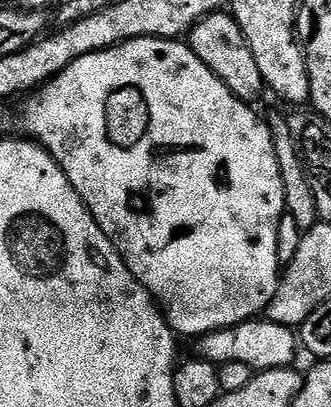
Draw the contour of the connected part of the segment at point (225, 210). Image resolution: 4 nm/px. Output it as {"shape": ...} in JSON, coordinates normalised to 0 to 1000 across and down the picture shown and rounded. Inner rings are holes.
{"shape":[[[396,96],[387,106],[366,106],[356,115],[332,115],[314,125],[293,130],[269,130],[257,140],[245,140],[233,150],[221,150],[190,172],[181,184],[169,184],[151,204],[133,204],[91,236],[94,243],[69,263],[69,322],[66,329],[79,339],[109,349],[118,359],[133,361],[139,371],[178,398],[178,408],[208,435],[208,445],[221,455],[221,464],[233,464],[233,474],[248,479],[263,511],[275,516],[275,531],[311,555],[317,582],[335,587],[335,600],[360,617],[360,629],[378,641],[384,658],[402,671],[402,681],[414,681],[414,690],[426,690],[432,708],[468,732],[468,742],[486,749],[486,762],[505,779],[505,791],[517,796],[520,813],[553,823],[589,823],[586,828],[610,828],[631,821],[634,813],[677,813],[686,803],[710,803],[719,794],[746,794],[758,784],[792,776],[807,762],[807,752],[825,740],[831,713],[843,698],[849,673],[849,654],[837,631],[837,577],[840,553],[864,521],[861,457],[849,445],[849,415],[837,405],[837,376],[825,366],[825,337],[819,322],[807,312],[804,290],[770,275],[773,265],[755,253],[731,253],[716,236],[671,204],[668,197],[631,170],[631,160],[619,160],[619,150],[607,150],[607,140],[595,140],[595,130],[577,125],[574,113],[562,103],[532,101],[523,96]],[[251,351],[251,400],[263,413],[248,420],[227,403],[227,361],[245,359]]]}

